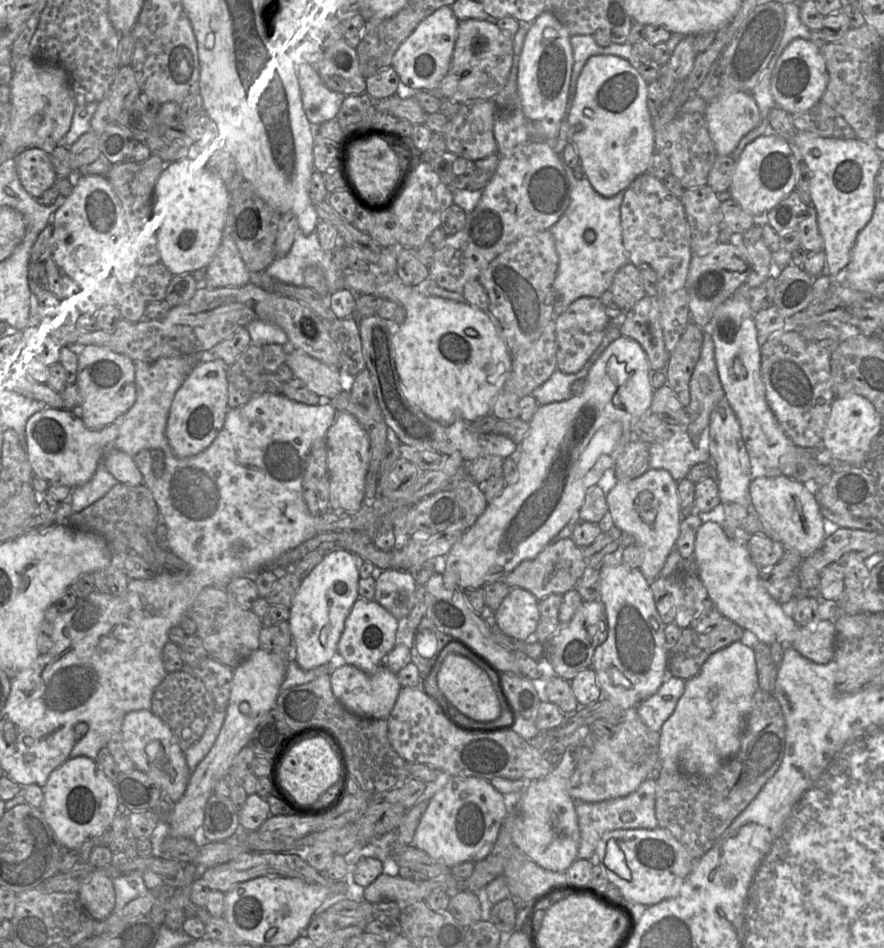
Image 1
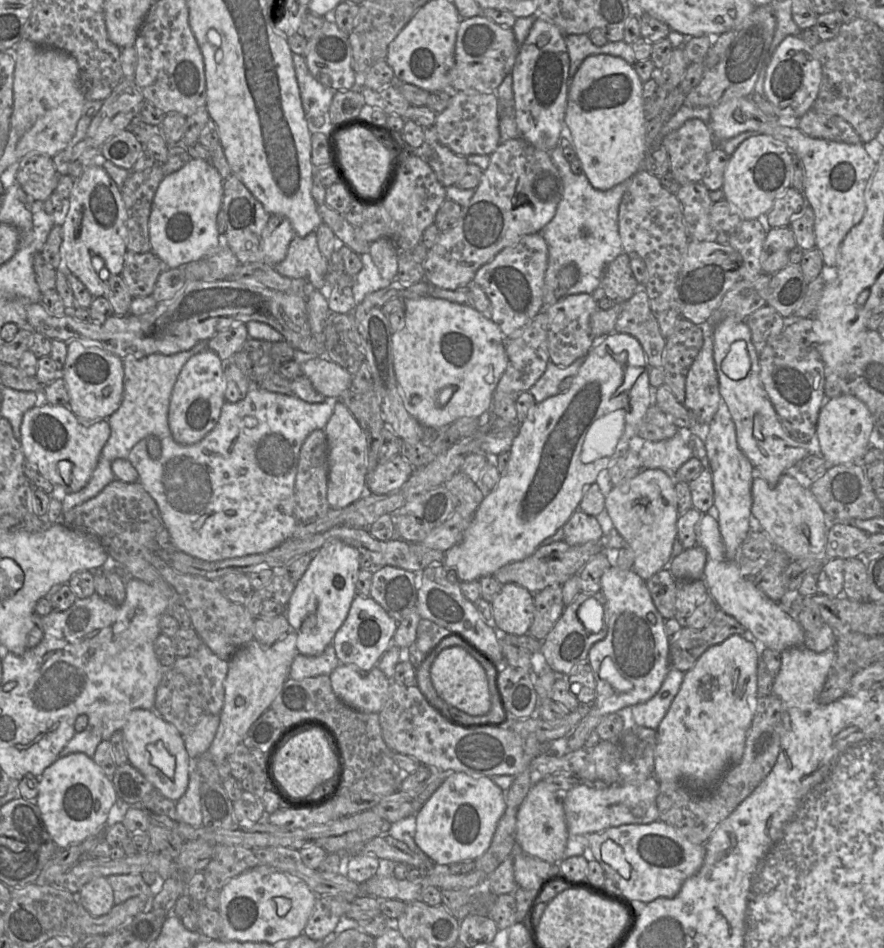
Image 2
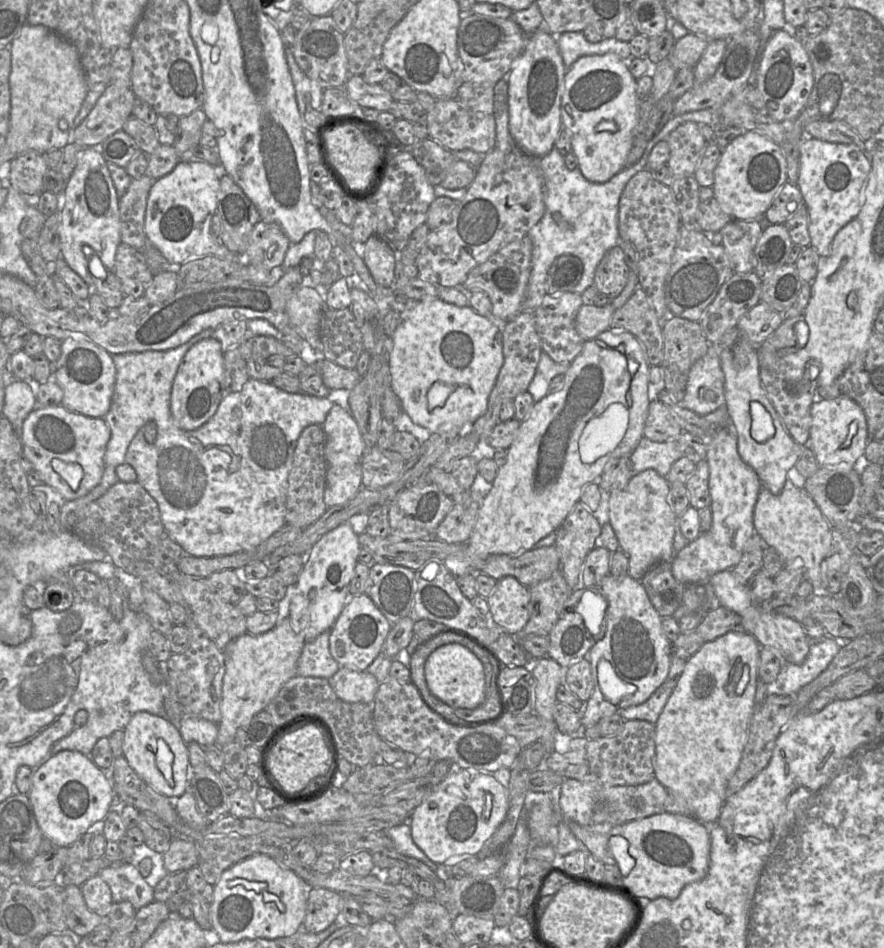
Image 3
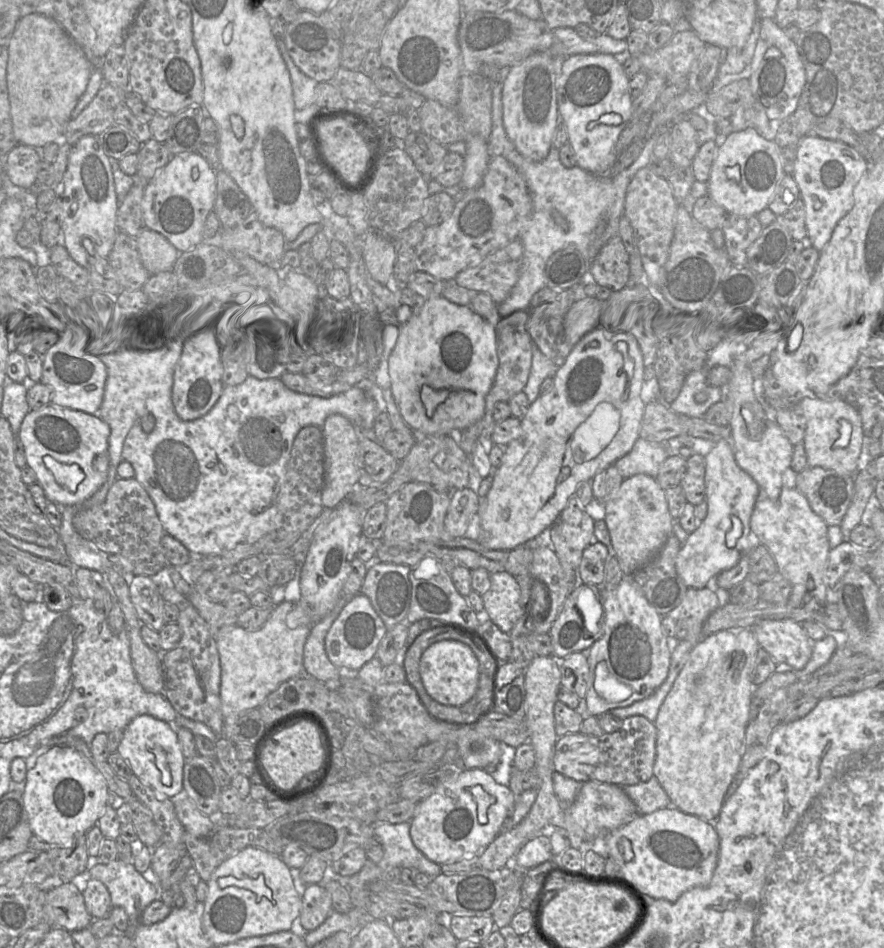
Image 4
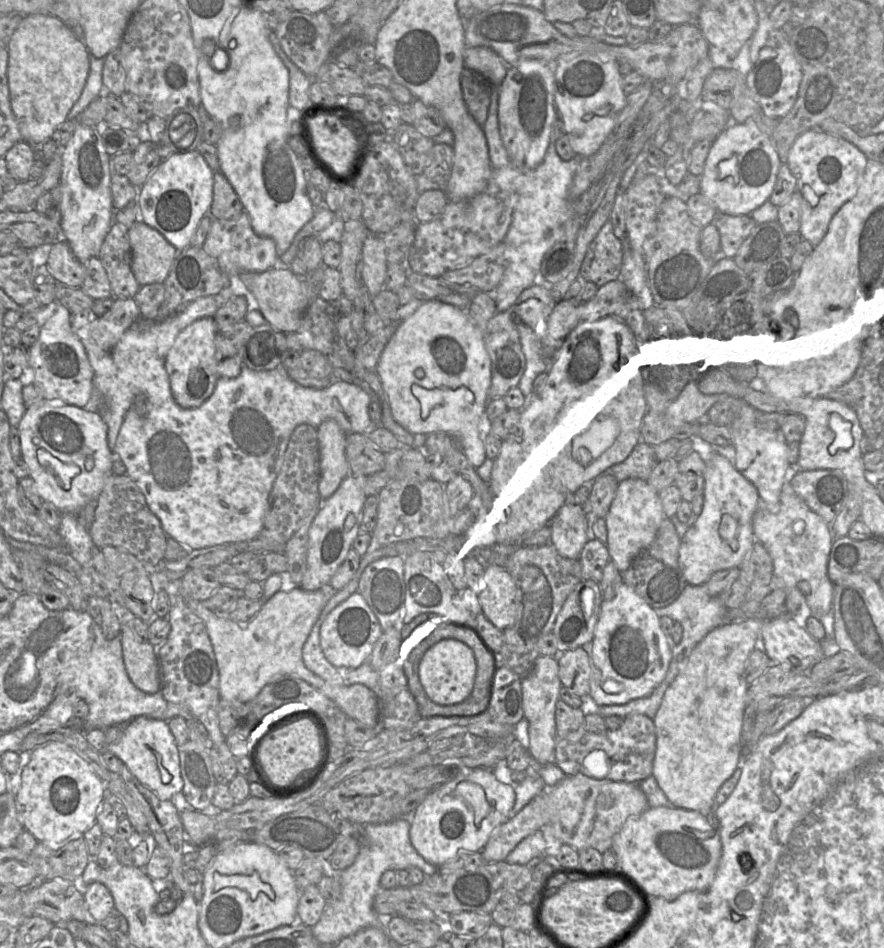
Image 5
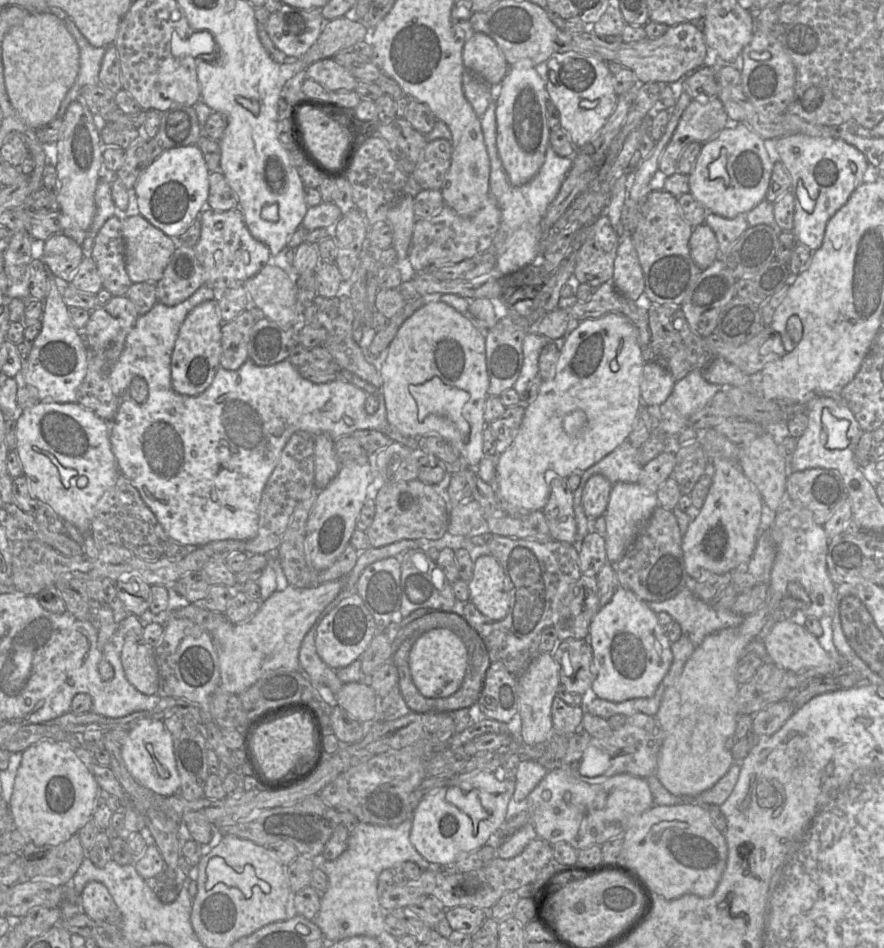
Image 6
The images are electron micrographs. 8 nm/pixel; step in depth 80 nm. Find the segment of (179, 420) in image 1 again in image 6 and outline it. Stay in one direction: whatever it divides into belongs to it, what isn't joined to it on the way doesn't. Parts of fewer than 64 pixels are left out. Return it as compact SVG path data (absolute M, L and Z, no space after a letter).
M205 301L193 308L180 326L171 355L172 387L180 395L198 396L211 385L219 368L221 325L217 302Z

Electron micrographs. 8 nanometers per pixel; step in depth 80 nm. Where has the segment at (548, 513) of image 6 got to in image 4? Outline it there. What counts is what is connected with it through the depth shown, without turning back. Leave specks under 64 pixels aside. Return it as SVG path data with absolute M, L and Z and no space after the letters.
M572 495L567 506L550 527L551 547L574 570L578 570L583 551L596 542L594 519L581 501Z

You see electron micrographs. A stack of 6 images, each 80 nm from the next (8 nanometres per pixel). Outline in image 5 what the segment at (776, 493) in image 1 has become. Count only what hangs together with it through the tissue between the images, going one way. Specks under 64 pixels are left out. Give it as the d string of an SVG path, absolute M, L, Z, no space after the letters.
M783 492L777 513L759 508L752 520L754 538L769 553L773 575L784 583L785 592L789 595L790 589L798 589L798 582L806 581L810 586L806 604L810 609L810 616L818 620L827 613L832 613L834 599L834 584L827 575L829 553L835 538L832 531L830 533L829 525L796 494L787 495Z

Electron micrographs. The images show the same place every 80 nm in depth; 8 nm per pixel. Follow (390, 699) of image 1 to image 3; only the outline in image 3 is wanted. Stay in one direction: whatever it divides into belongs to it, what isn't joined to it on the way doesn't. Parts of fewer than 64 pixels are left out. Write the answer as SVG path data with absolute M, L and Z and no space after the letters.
M341 666L328 679L336 695L345 702L372 704L379 686L368 671Z

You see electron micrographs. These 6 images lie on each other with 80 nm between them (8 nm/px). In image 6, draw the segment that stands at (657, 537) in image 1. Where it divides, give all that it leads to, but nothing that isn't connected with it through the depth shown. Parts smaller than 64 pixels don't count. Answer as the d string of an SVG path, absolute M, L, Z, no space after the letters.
M616 483L612 486L608 507L604 514L606 521L605 544L608 563L616 565L622 559L658 505L656 494L638 483Z

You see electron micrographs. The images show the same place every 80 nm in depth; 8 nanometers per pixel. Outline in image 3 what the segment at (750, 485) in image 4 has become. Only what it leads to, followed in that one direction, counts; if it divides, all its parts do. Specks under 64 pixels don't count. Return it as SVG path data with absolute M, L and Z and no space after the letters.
M716 428L713 439L706 447L706 461L709 467L710 509L712 512L711 528L688 542L680 551L675 552L671 559L673 577L683 585L706 585L715 573L731 570L740 561L746 542L755 534L753 526L753 510L762 487L754 470L740 457L737 450L737 436L732 436L724 428Z

